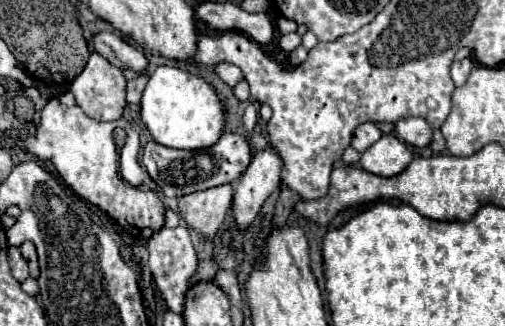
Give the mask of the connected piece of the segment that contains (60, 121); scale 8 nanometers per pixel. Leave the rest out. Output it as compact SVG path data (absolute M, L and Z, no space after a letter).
M66 92L58 98L52 98L42 108L42 118L36 124L34 132L32 128L26 130L24 146L38 160L52 160L64 182L72 186L76 194L112 216L126 232L130 232L134 238L148 240L156 230L164 226L164 204L160 202L158 192L144 192L140 188L134 188L116 172L118 152L112 130L122 124L128 122L124 118L116 122L98 122L86 116L82 108L76 106L74 96Z

